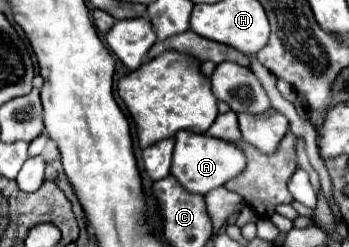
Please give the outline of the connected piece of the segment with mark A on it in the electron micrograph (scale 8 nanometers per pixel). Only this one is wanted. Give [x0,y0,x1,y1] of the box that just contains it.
[171,130,245,196]

